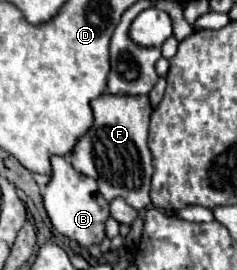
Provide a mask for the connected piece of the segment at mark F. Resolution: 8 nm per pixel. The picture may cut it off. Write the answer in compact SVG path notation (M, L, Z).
M103 93L95 101L91 101L95 123L93 127L77 141L69 161L83 175L95 179L99 183L99 191L107 201L115 197L125 199L133 209L145 209L151 189L151 151L147 147L147 129L151 117L149 97L115 97Z

